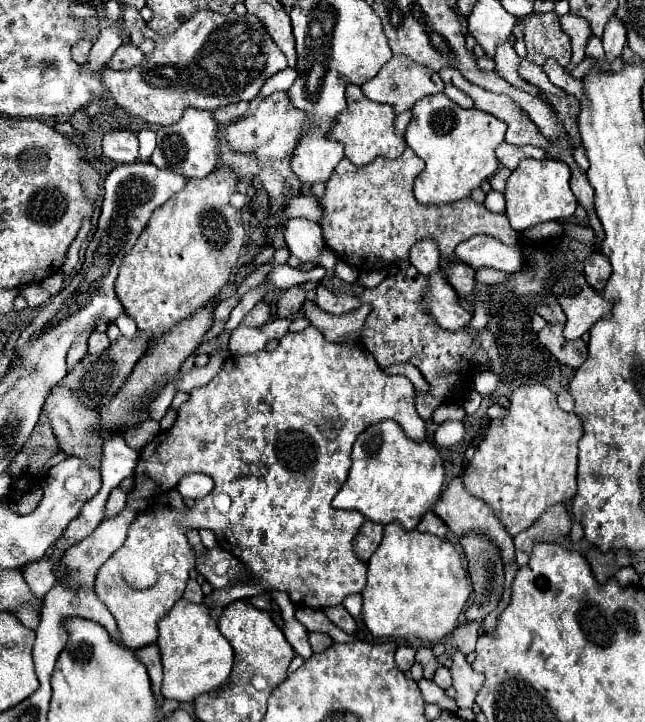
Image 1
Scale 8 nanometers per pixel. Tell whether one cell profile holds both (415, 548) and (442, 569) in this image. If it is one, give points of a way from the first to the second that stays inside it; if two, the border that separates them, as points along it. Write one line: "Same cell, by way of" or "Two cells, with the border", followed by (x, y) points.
Same cell, by way of (437, 560)

